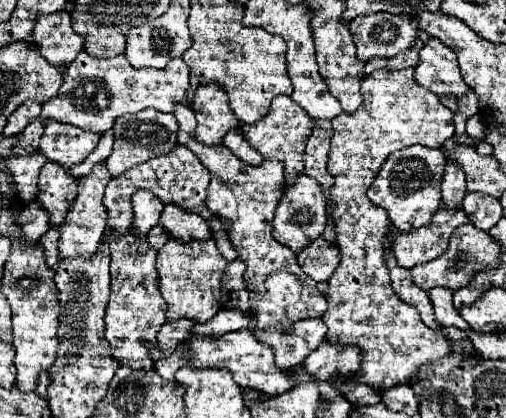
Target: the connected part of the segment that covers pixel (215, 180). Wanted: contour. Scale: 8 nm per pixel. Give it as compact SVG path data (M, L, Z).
M178 104L174 116L178 118L180 130L178 130L178 144L190 148L198 160L210 170L210 186L208 186L208 198L206 198L206 206L208 210L222 218L222 220L230 220L230 228L228 228L228 240L234 246L234 250L238 252L238 258L246 262L246 286L250 290L250 302L256 304L256 322L260 328L268 328L270 324L282 324L284 328L290 328L294 322L305 318L320 318L324 314L326 308L326 298L318 292L316 282L310 280L308 276L300 276L302 284L304 284L304 298L306 300L298 300L292 308L268 308L266 304L266 290L264 290L264 282L268 278L270 272L274 270L296 270L296 254L282 246L280 242L276 242L272 238L272 218L274 218L274 210L284 194L284 164L278 160L262 160L260 166L250 166L242 160L238 160L230 150L226 150L224 146L206 146L198 140L194 140L194 112L184 106Z

